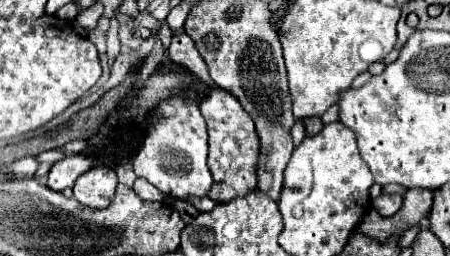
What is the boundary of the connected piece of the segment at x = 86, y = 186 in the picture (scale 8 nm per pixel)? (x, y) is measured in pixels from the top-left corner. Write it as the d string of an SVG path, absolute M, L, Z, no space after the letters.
M93 166L73 186L73 196L89 208L105 208L113 200L117 174L107 166Z

